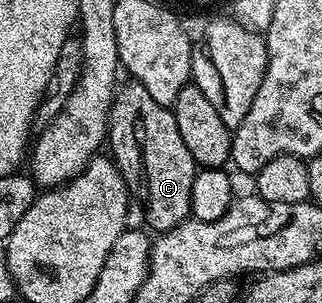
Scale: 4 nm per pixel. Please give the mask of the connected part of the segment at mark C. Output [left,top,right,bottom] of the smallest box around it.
[107,80,199,235]

